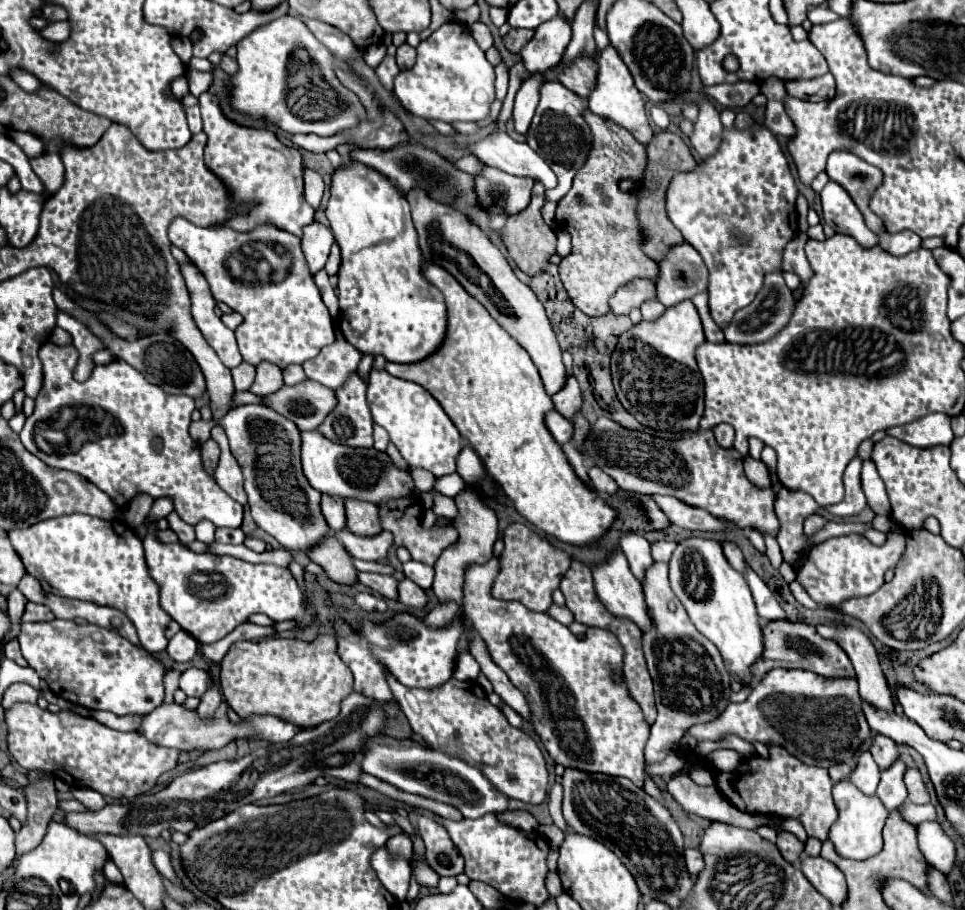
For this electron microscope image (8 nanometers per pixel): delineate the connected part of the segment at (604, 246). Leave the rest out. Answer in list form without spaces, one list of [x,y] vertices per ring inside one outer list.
[[[591,112],[585,114],[585,118],[589,118],[589,126],[591,126],[591,130],[593,130],[593,150],[591,150],[591,154],[589,154],[589,160],[585,162],[585,168],[581,168],[581,170],[575,174],[575,180],[573,180],[571,190],[559,200],[559,204],[557,204],[557,214],[555,214],[555,224],[557,224],[557,228],[559,228],[559,230],[565,230],[565,232],[569,232],[569,234],[573,236],[573,250],[571,250],[569,256],[565,256],[565,258],[561,260],[561,264],[559,264],[559,276],[561,276],[561,282],[563,282],[565,290],[567,290],[567,294],[569,294],[571,302],[573,302],[579,310],[583,310],[587,316],[605,316],[607,312],[611,312],[611,308],[609,308],[609,298],[611,298],[621,286],[629,284],[629,282],[635,280],[635,278],[657,280],[657,276],[659,276],[659,264],[657,264],[655,260],[651,260],[651,258],[643,252],[643,246],[645,246],[647,238],[643,236],[641,226],[639,226],[639,216],[637,216],[639,194],[637,194],[637,190],[631,190],[631,192],[627,194],[627,192],[623,192],[623,190],[619,188],[619,182],[621,182],[621,180],[641,182],[641,180],[645,178],[645,168],[647,168],[647,150],[645,150],[645,146],[639,144],[627,130],[621,130],[619,126],[613,126],[611,122],[605,122],[605,118],[597,118],[597,116],[591,114]]]

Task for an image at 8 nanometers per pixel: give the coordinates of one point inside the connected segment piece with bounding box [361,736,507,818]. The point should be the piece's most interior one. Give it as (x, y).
(412, 766)

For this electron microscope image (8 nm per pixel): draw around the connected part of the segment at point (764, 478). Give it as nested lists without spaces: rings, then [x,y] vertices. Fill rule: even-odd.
[[[747,456],[745,460],[745,476],[749,478],[749,482],[761,490],[771,486],[771,478],[769,478],[769,470],[761,460],[753,460],[751,456]]]

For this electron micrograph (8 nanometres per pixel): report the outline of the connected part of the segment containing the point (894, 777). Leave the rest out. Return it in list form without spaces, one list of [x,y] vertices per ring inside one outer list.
[[[897,760],[891,768],[881,772],[881,782],[877,788],[877,798],[883,802],[883,806],[887,810],[895,810],[901,808],[907,800],[907,790],[903,784],[903,772],[905,772],[905,764],[901,760]]]

